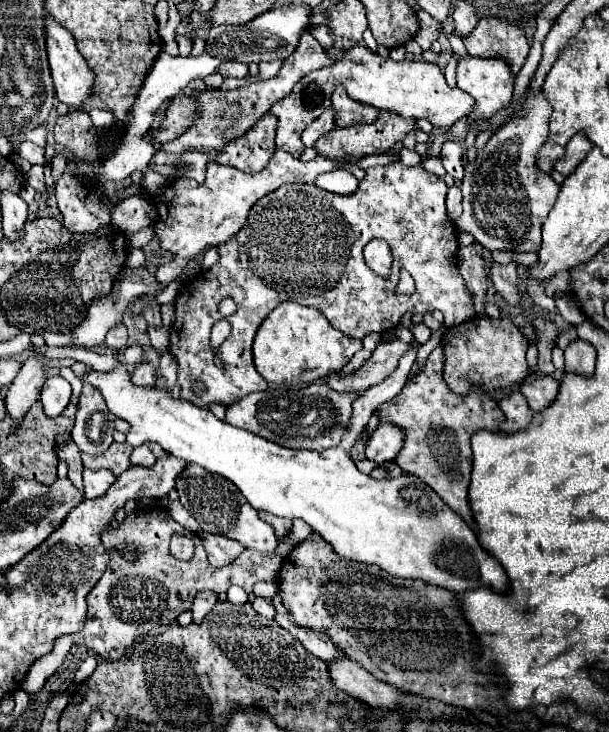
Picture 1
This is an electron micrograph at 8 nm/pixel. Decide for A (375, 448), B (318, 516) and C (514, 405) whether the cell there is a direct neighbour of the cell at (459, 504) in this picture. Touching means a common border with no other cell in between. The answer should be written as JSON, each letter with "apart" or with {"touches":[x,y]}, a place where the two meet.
{"A":{"touches":[403,434]},"B":{"touches":[440,498]},"C":{"touches":[503,414]}}

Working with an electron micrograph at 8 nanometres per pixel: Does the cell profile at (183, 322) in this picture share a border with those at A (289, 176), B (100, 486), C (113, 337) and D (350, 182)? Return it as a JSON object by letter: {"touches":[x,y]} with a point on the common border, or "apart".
{"A":{"touches":[255,203]},"B":"apart","C":"apart","D":{"touches":[334,192]}}

